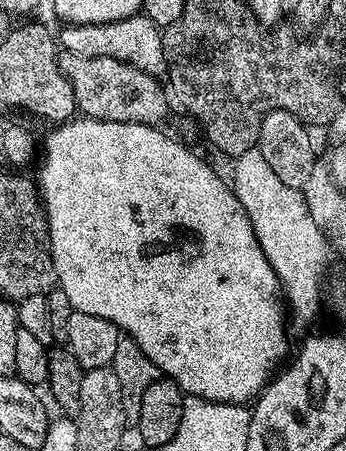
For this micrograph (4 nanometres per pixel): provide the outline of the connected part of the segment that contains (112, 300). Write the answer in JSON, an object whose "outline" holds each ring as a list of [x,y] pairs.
{"outline":[[[80,115],[57,124],[53,129],[56,130],[44,141],[38,196],[48,219],[48,250],[52,252],[56,285],[66,293],[66,299],[70,299],[73,310],[110,319],[110,323],[117,325],[121,334],[132,337],[154,362],[157,370],[163,376],[169,377],[186,395],[217,401],[220,405],[243,405],[259,397],[264,386],[272,380],[285,360],[286,305],[282,300],[282,286],[276,268],[258,243],[254,227],[242,203],[238,203],[231,184],[225,178],[223,181],[194,150],[187,149],[182,142],[175,141],[168,133],[163,133],[163,128],[154,125],[139,125],[129,121],[99,121]]]}

